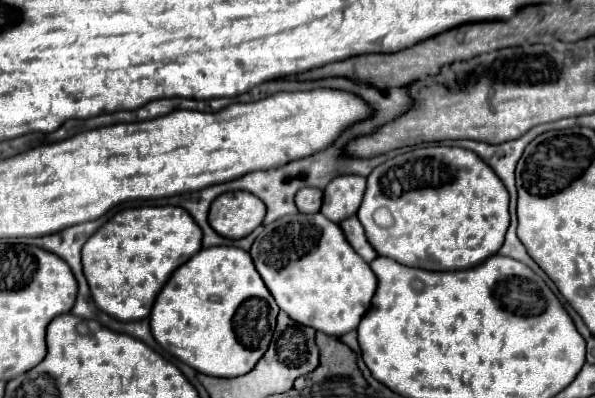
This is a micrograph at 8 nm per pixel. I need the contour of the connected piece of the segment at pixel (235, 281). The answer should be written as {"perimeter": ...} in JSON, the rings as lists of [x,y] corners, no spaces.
{"perimeter":[[[239,247],[201,249],[161,289],[151,309],[151,333],[173,357],[213,377],[249,373],[263,357],[275,331],[277,303],[257,273],[251,255]]]}

